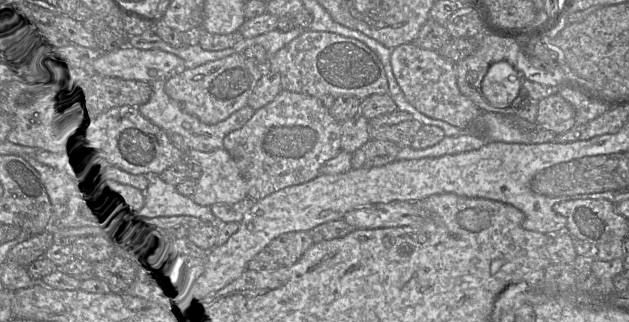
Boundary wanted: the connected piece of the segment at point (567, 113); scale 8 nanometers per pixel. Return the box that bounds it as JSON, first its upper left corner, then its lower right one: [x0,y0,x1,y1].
[537,92,575,134]

